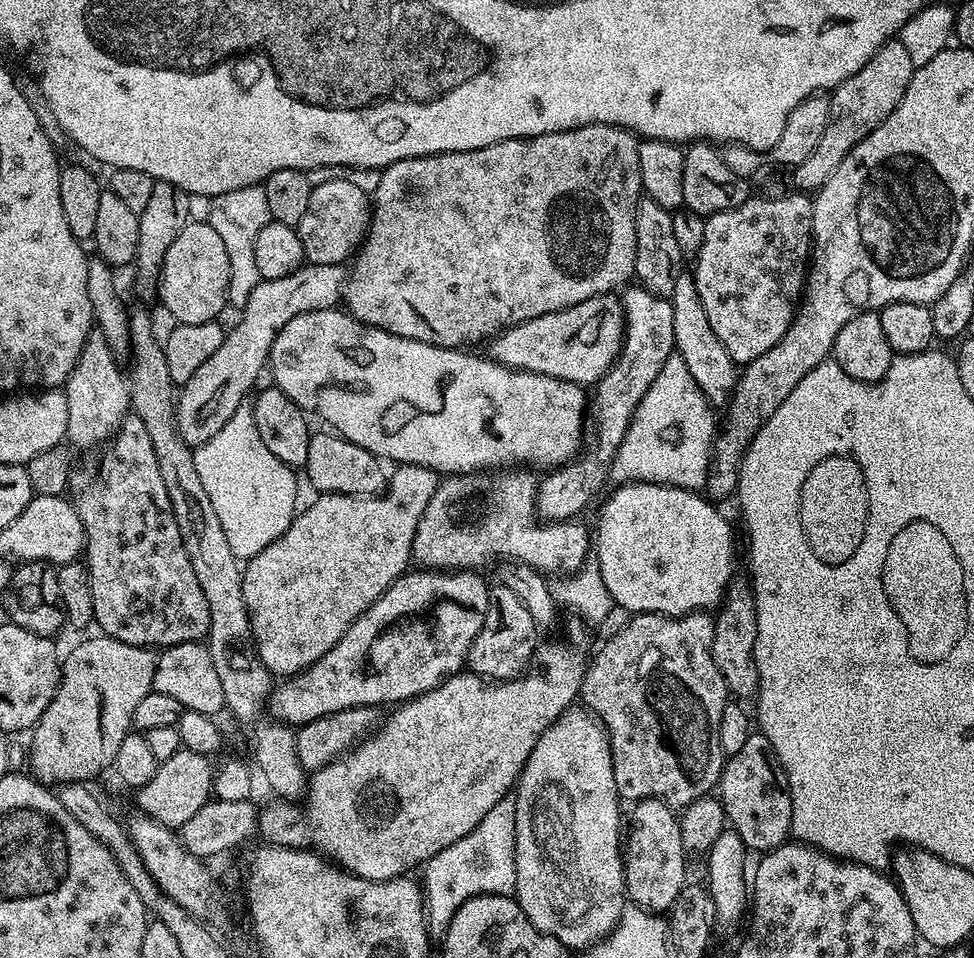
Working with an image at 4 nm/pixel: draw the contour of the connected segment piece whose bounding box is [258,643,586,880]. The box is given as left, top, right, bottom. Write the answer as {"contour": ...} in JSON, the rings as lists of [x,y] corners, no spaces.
{"contour":[[[541,643],[534,653],[534,663],[529,667],[523,676],[518,676],[514,680],[506,680],[500,683],[485,680],[483,676],[473,674],[464,670],[459,674],[443,680],[434,690],[426,694],[416,696],[413,700],[406,700],[403,704],[393,707],[388,717],[383,717],[382,723],[369,735],[356,744],[351,751],[330,761],[324,768],[313,771],[310,776],[310,787],[307,789],[308,812],[303,812],[296,805],[296,802],[276,802],[268,809],[261,811],[258,816],[258,836],[261,841],[272,846],[282,848],[303,848],[319,850],[329,861],[335,862],[345,872],[350,872],[354,876],[361,876],[367,880],[393,880],[399,876],[411,873],[411,868],[419,869],[428,860],[434,858],[440,850],[445,850],[446,846],[451,846],[464,838],[482,821],[487,813],[498,800],[511,793],[515,789],[520,772],[526,766],[530,758],[530,750],[542,738],[542,734],[547,728],[555,723],[557,718],[569,708],[577,703],[580,687],[584,681],[584,669],[586,667],[586,656],[583,656],[576,648],[571,648],[568,644],[544,644]]]}

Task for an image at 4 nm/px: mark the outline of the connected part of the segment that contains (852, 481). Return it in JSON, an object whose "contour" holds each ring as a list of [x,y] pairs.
{"contour":[[[831,456],[826,462],[814,466],[810,478],[806,478],[806,486],[802,486],[800,521],[810,550],[814,550],[822,562],[841,564],[858,550],[868,521],[866,482],[858,462],[848,456]]]}

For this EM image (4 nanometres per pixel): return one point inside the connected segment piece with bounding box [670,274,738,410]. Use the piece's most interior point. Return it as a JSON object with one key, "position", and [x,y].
{"position":[714,372]}

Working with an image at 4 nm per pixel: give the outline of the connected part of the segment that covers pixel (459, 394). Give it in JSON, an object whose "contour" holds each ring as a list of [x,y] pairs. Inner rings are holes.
{"contour":[[[339,307],[326,310],[314,310],[310,314],[298,314],[282,326],[278,338],[274,338],[272,353],[268,355],[271,383],[286,394],[286,398],[294,401],[300,409],[313,417],[321,416],[331,431],[341,435],[344,439],[370,450],[381,461],[396,460],[397,465],[417,464],[434,470],[437,474],[451,474],[463,476],[469,472],[483,472],[485,470],[504,470],[509,466],[531,466],[533,469],[557,470],[572,463],[582,448],[582,441],[586,436],[586,396],[585,389],[574,382],[566,382],[558,378],[550,378],[546,374],[533,372],[517,372],[515,368],[508,368],[496,360],[480,356],[471,356],[471,351],[458,348],[443,348],[426,342],[418,342],[410,338],[402,338],[390,334],[381,328],[375,328],[355,320],[346,310]]]}

